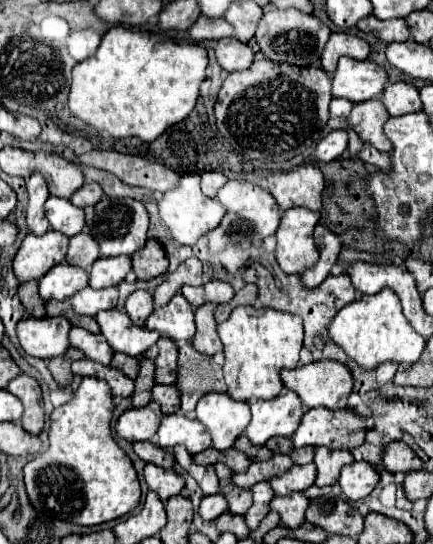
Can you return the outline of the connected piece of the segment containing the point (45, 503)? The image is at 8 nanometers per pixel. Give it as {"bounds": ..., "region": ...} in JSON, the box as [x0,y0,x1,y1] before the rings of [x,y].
{"bounds":[24,377,140,527],"region":[[[84,377],[72,401],[52,411],[48,429],[50,445],[24,467],[26,493],[38,513],[90,527],[114,521],[136,509],[140,503],[140,483],[130,459],[112,439],[112,409],[108,383]]]}

